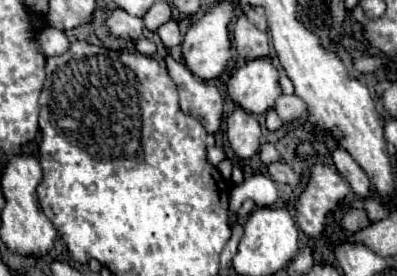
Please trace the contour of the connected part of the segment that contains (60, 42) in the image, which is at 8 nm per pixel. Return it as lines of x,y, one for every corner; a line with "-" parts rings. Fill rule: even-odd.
46,26
34,40
38,44
38,50
42,56
58,56
62,52
68,50
70,42
68,38
64,36
62,30
56,30
52,26

